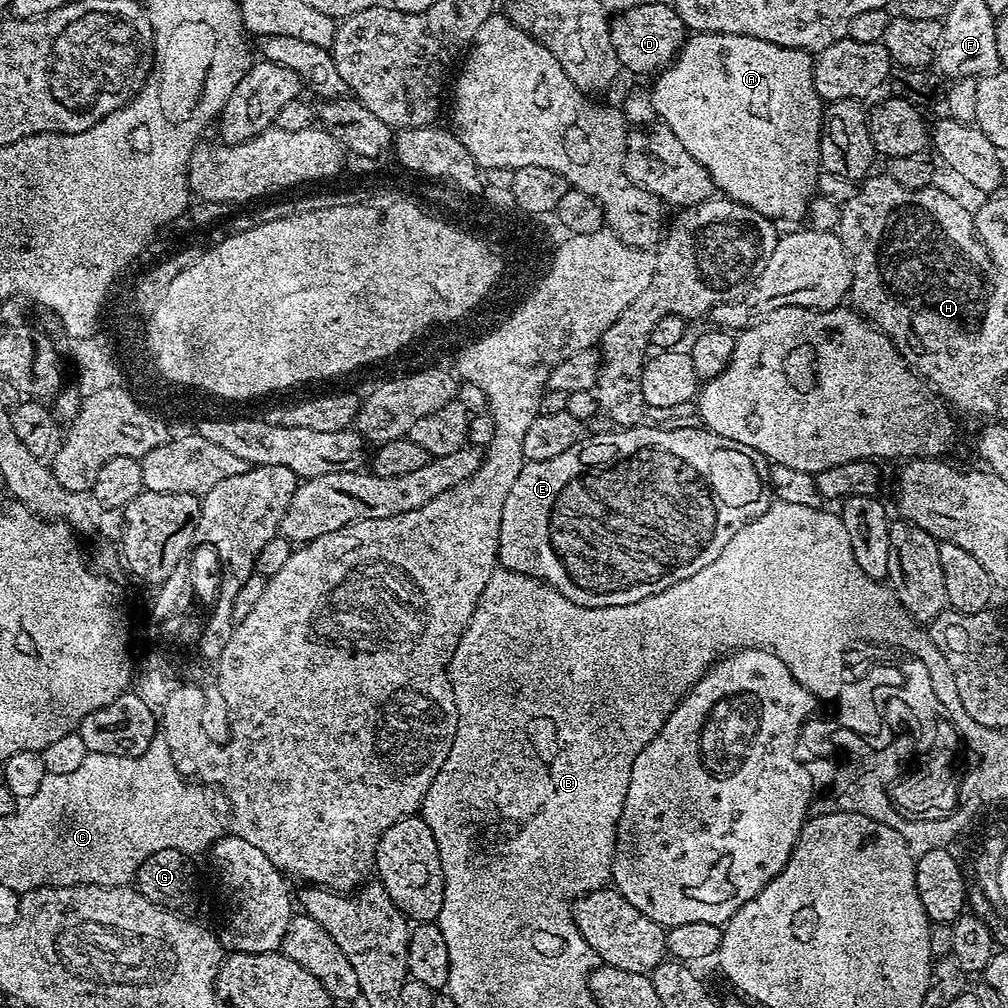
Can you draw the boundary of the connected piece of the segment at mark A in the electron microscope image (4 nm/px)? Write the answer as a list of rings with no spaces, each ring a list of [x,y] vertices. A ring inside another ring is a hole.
[[[696,34],[676,63],[655,77],[654,106],[662,112],[663,123],[698,158],[727,199],[745,204],[773,222],[804,220],[822,173],[822,101],[812,81],[813,67],[813,57],[797,48],[783,48],[753,36]]]

